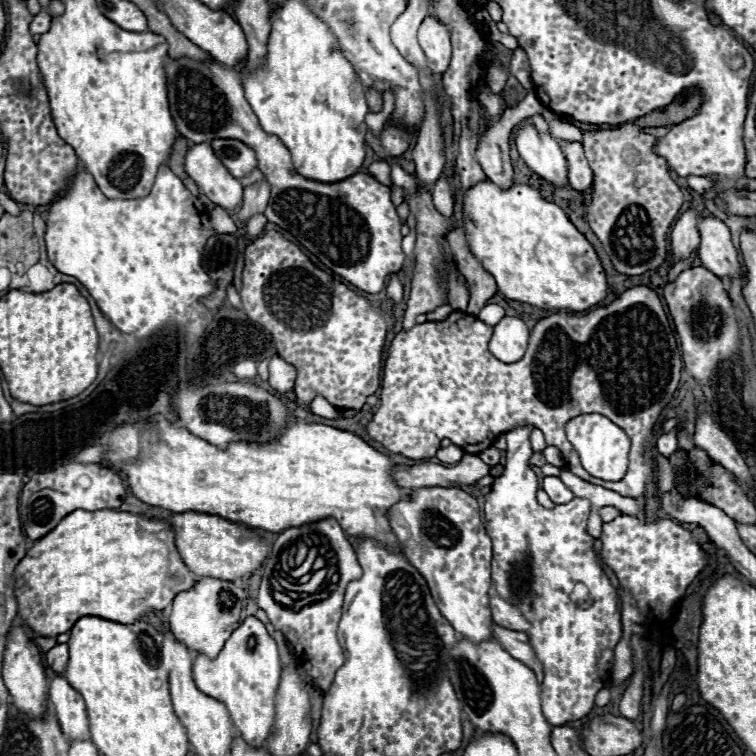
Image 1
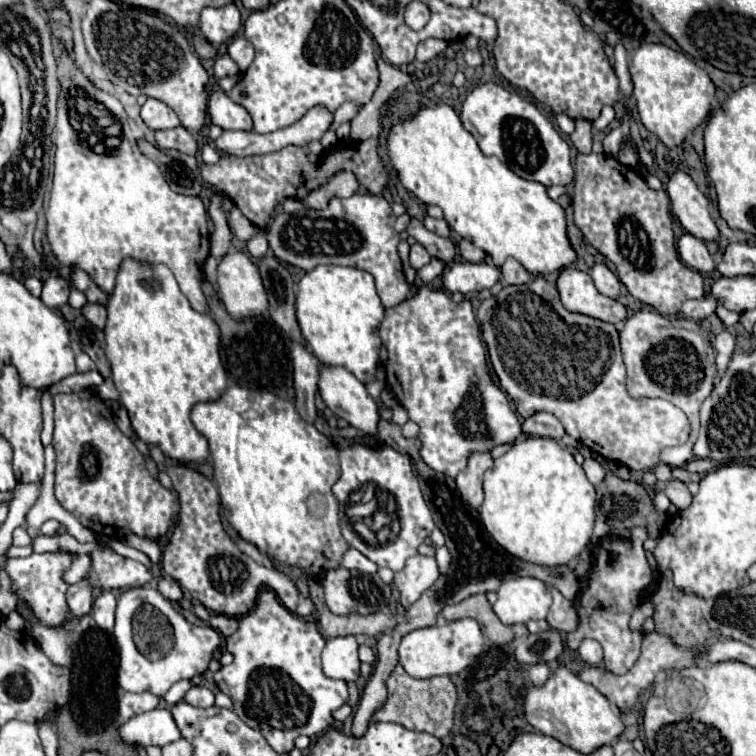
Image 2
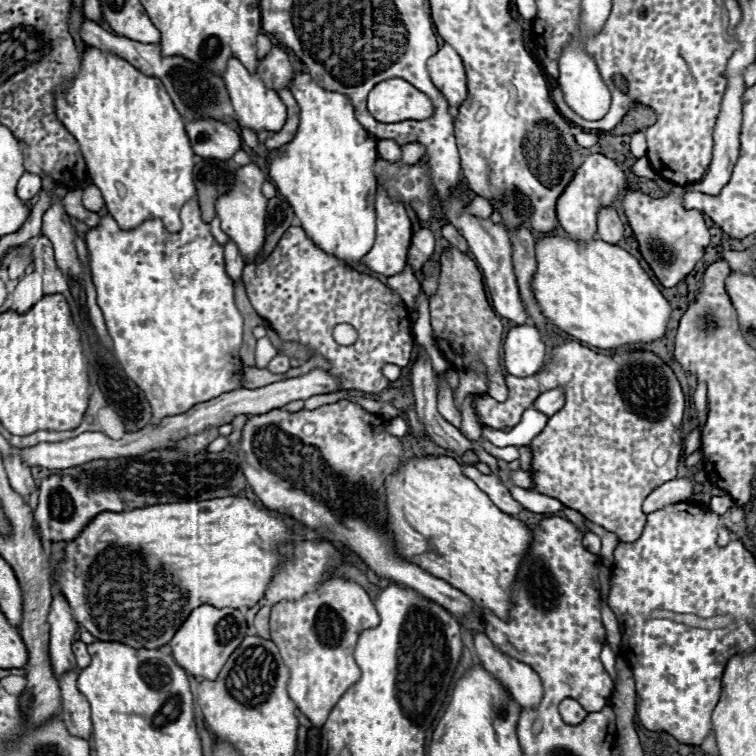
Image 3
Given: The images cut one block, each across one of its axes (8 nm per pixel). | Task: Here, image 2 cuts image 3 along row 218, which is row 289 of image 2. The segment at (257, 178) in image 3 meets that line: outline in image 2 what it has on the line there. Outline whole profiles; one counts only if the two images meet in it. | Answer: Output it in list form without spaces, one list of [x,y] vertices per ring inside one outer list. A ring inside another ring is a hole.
[[[228,252],[218,262],[220,300],[232,318],[254,318],[268,310],[268,296],[258,268],[242,252]]]

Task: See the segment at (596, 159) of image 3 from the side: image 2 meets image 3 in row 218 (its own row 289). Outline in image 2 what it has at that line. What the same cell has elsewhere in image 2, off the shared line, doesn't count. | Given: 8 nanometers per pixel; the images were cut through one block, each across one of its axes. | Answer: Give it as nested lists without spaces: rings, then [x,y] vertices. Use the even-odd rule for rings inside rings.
[[[564,268],[556,284],[558,284],[560,300],[566,310],[592,316],[610,324],[616,324],[626,318],[626,308],[620,302],[602,296],[594,288],[592,278],[582,270]]]

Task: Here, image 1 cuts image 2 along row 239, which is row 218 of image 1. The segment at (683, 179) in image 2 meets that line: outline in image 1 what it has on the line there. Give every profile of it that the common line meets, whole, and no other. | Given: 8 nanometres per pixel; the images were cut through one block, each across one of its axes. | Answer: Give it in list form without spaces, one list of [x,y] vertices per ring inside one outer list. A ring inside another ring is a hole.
[[[702,216],[698,220],[698,232],[702,238],[698,246],[698,256],[702,260],[702,266],[714,272],[718,278],[724,276],[740,278],[742,268],[738,262],[738,252],[734,250],[730,240],[728,226],[714,216]]]

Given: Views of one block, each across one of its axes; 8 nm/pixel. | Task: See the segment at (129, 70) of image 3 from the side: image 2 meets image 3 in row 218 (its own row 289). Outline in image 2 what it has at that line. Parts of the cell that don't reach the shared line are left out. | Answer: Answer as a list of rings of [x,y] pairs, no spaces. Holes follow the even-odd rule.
[[[126,258],[118,278],[114,294],[108,298],[106,320],[106,358],[112,366],[112,378],[120,392],[120,404],[128,410],[134,434],[148,446],[158,446],[164,456],[178,460],[180,464],[204,464],[208,462],[208,442],[194,428],[190,410],[198,402],[212,402],[220,398],[228,386],[226,370],[220,360],[220,328],[216,322],[192,310],[188,298],[180,292],[178,282],[166,266],[148,266]],[[144,280],[158,280],[160,290],[146,288]]]

